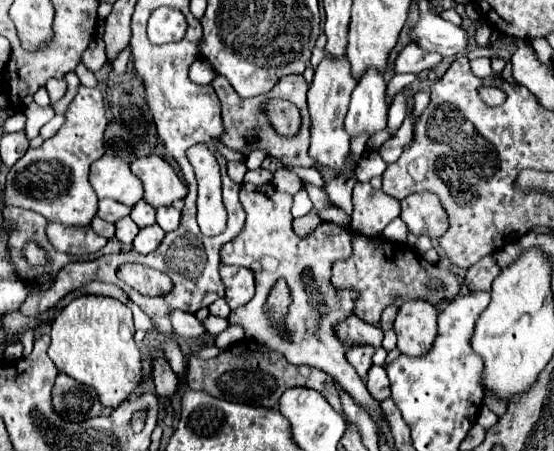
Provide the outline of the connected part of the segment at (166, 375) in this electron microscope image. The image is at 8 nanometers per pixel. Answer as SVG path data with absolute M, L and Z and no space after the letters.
M163 355L159 357L153 357L151 359L151 369L153 369L153 381L155 381L155 389L161 397L167 397L167 395L173 395L177 391L177 375L171 371L167 359Z

